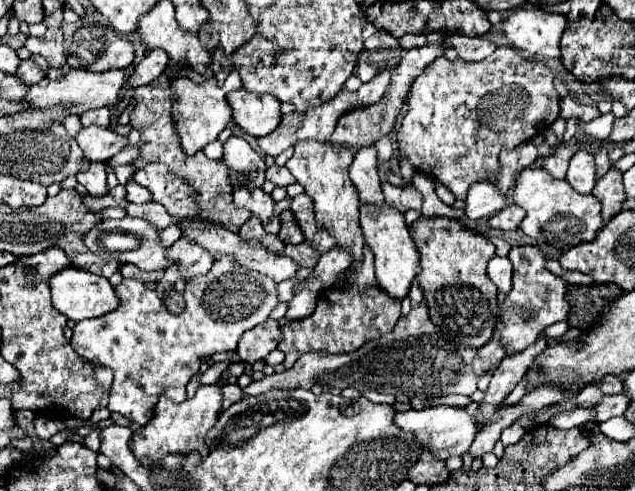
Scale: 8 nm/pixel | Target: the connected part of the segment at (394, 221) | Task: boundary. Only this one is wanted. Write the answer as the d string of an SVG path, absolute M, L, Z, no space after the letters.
M361 205L359 211L361 211L361 229L365 243L371 247L375 255L375 275L379 287L395 299L407 297L411 281L419 273L419 253L405 225L405 215L399 209L393 209L391 205L381 205L381 207Z

